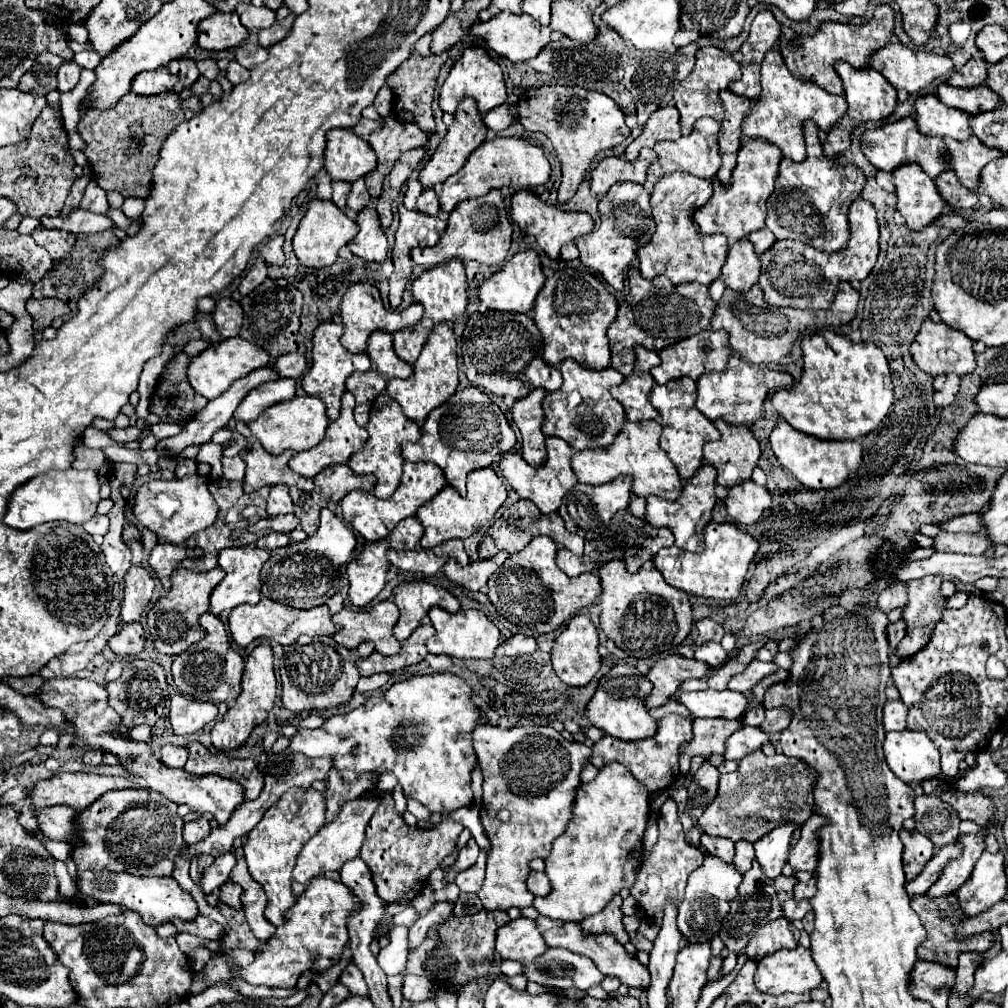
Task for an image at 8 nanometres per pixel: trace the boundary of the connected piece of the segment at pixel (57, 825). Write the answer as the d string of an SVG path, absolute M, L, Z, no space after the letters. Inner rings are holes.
M59 805L59 807L45 807L41 811L31 807L31 811L35 813L37 825L45 833L45 837L55 841L69 841L69 843L73 841L75 809L69 809L67 805Z

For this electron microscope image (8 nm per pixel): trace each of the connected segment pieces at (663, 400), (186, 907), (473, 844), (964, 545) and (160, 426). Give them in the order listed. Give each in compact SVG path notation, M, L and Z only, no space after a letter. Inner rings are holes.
M681 377L677 381L669 381L665 385L655 385L651 391L651 403L653 407L659 409L661 413L661 425L663 425L663 435L661 435L661 449L669 455L669 459L675 463L679 475L687 481L691 479L697 469L701 467L701 457L703 457L703 445L707 441L717 441L719 431L709 421L697 407L695 407L695 381L689 377Z
M79 873L79 891L97 901L121 903L127 909L139 913L141 919L151 927L169 923L175 917L181 921L193 921L199 915L195 899L187 891L183 891L173 877L133 877L131 873Z
M471 837L471 839L467 841L467 845L459 851L457 861L455 861L455 865L451 867L451 873L447 875L445 883L447 883L447 881L453 881L453 877L455 877L457 871L463 871L463 869L471 867L471 865L477 861L477 855L479 855L479 845L477 845L477 841Z
M941 533L935 539L937 551L983 555L991 549L991 541L983 533Z
M155 423L155 425L151 425L151 433L157 437L157 439L167 439L167 437L173 437L173 435L177 435L181 431L181 427L179 425L175 425L175 423Z

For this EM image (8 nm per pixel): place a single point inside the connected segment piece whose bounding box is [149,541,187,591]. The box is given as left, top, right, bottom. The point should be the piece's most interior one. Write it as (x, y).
(165, 558)

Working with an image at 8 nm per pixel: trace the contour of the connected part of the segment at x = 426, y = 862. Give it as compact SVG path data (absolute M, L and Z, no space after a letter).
M387 793L385 805L381 805L381 809L377 809L377 813L371 817L371 821L367 825L365 845L361 847L361 853L359 853L359 857L371 869L371 875L373 875L373 881L377 887L377 895L389 903L395 903L395 901L409 903L411 899L415 899L417 893L423 889L423 883L429 877L429 873L433 869L437 869L447 855L453 853L461 831L463 831L463 827L453 823L447 817L447 813L443 813L443 821L439 827L431 827L431 829L409 827L403 821L403 817L399 817L395 813L391 793Z

